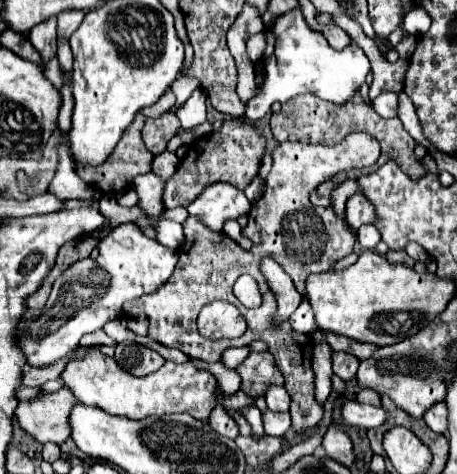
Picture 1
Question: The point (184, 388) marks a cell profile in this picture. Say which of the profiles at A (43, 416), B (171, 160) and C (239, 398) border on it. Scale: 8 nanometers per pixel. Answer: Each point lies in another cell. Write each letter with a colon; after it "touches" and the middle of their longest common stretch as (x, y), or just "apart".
A: touches (72, 392)
B: apart
C: touches (213, 396)

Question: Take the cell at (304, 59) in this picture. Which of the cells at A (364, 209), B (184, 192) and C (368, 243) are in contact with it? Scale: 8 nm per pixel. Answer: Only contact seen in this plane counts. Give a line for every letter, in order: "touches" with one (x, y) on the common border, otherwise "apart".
A: apart
B: touches (247, 118)
C: apart

